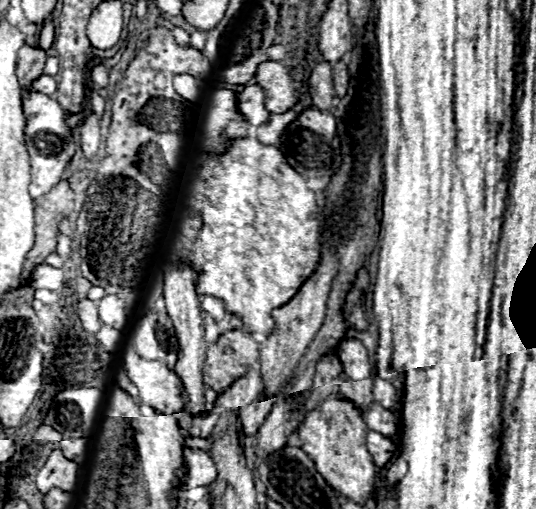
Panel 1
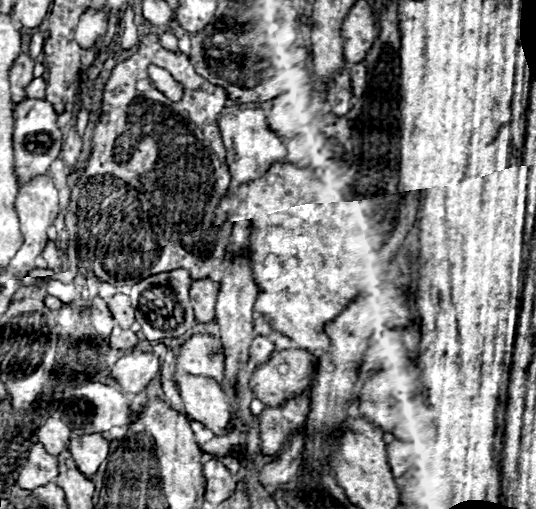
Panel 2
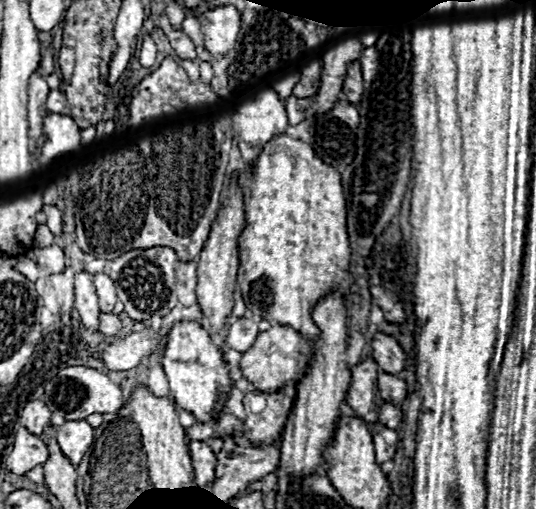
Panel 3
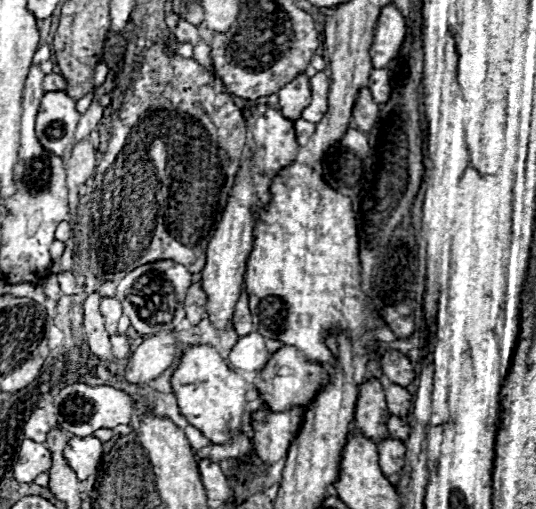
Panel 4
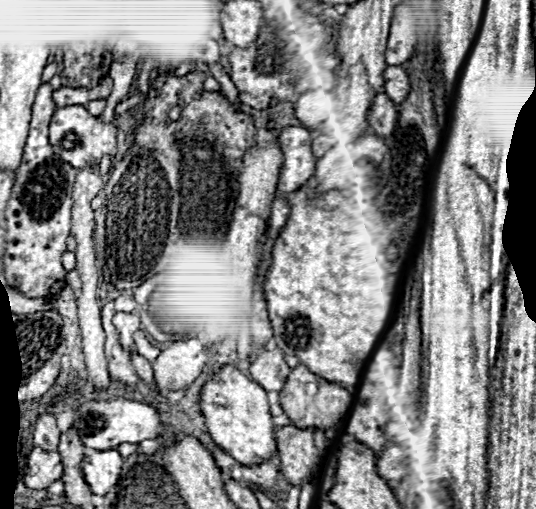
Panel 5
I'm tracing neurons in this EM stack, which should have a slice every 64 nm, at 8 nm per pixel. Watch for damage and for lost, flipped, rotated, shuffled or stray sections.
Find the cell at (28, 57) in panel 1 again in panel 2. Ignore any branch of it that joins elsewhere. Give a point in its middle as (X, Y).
(21, 76)

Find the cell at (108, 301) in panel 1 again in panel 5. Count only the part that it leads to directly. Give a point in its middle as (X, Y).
(127, 324)

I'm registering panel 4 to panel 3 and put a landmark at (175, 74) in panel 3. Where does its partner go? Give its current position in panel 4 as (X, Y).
(166, 46)

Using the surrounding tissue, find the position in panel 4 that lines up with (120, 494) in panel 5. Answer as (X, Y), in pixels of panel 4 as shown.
(105, 481)

